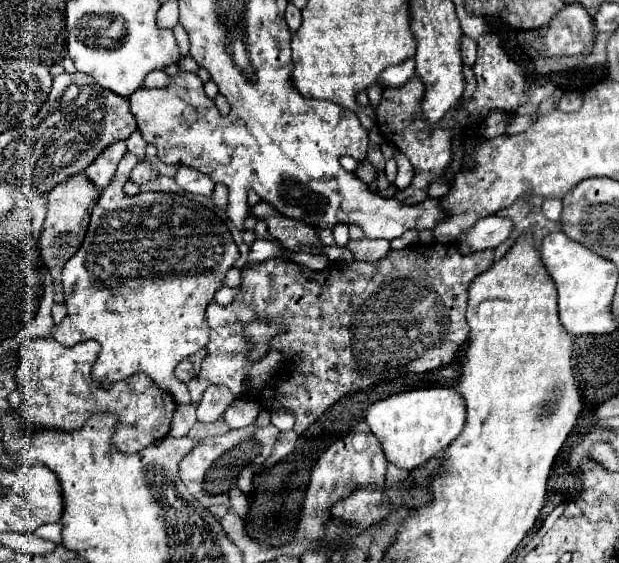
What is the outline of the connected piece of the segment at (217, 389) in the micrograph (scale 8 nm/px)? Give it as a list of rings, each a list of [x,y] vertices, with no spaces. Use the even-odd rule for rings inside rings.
[[[224,385],[208,387],[198,405],[198,421],[202,421],[202,423],[216,421],[226,411],[226,407],[232,403],[232,399],[236,399],[236,397],[232,395],[232,391],[228,391],[228,387],[224,387]]]

